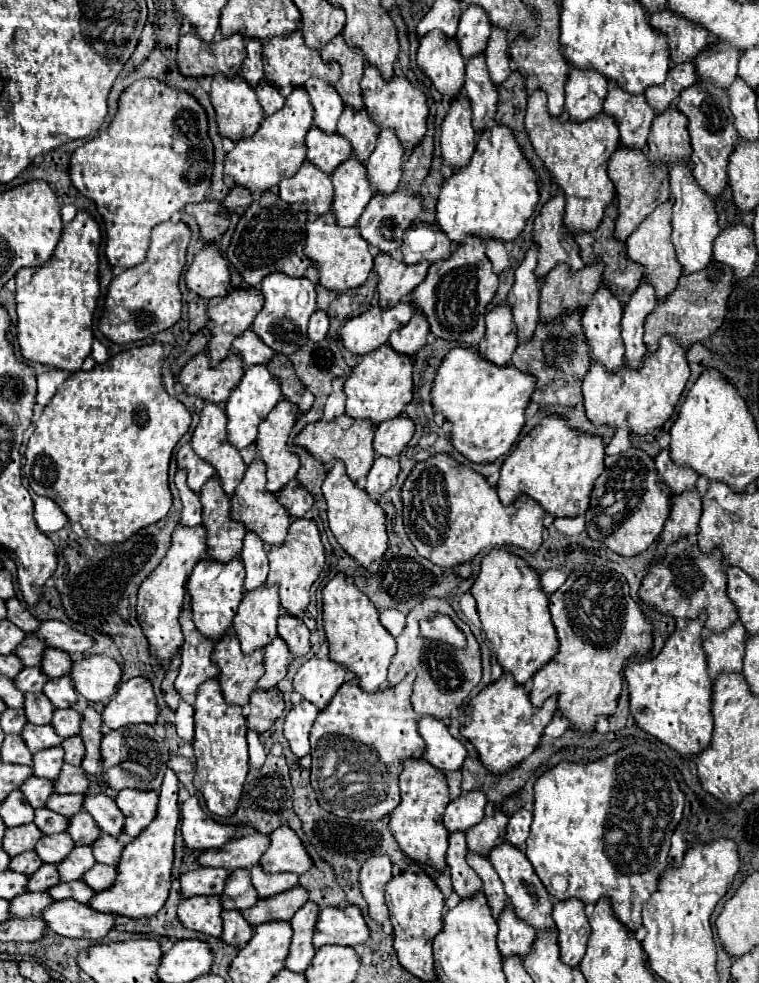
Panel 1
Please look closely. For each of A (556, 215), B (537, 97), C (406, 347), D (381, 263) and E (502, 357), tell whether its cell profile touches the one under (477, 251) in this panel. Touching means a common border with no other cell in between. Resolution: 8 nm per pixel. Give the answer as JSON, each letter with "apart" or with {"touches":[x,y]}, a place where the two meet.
{"A":"apart","B":"apart","C":{"touches":[425,318]},"D":{"touches":[424,278]},"E":{"touches":[485,324]}}

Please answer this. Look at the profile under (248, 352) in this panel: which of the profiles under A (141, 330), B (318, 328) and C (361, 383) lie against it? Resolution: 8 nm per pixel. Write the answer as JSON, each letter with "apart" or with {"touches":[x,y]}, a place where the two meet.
{"A":"apart","B":"apart","C":"apart"}

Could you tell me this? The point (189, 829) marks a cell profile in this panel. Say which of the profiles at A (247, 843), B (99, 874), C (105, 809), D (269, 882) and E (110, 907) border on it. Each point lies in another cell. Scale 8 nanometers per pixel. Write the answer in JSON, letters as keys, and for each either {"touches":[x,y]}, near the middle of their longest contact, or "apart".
{"A":{"touches":[215,847]},"B":"apart","C":"apart","D":"apart","E":{"touches":[179,817]}}

